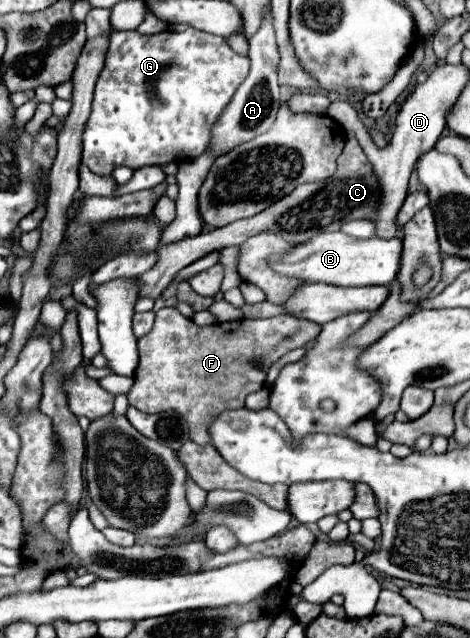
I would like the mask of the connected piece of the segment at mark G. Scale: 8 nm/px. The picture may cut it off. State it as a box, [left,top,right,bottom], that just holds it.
[83,26,249,176]

